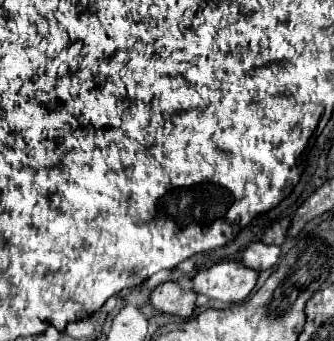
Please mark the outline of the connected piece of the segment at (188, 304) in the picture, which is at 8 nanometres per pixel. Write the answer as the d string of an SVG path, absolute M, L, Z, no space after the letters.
M175 281L161 283L149 295L149 301L157 311L163 311L169 315L179 315L179 317L193 315L195 299L197 299L197 293L193 289L183 289Z

